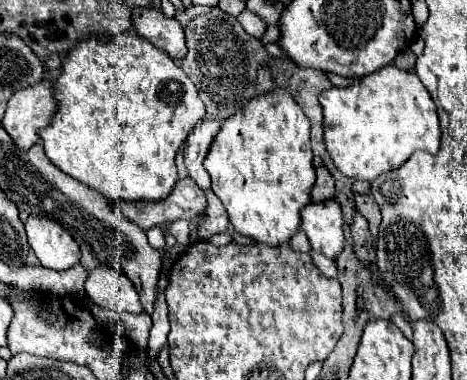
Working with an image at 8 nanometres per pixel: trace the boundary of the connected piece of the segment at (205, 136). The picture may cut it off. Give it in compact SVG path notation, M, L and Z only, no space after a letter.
M202 120L184 140L184 160L186 160L188 174L202 190L211 189L210 175L202 166L202 160L206 158L208 146L212 144L212 138L216 136L218 128L220 128L218 120Z

